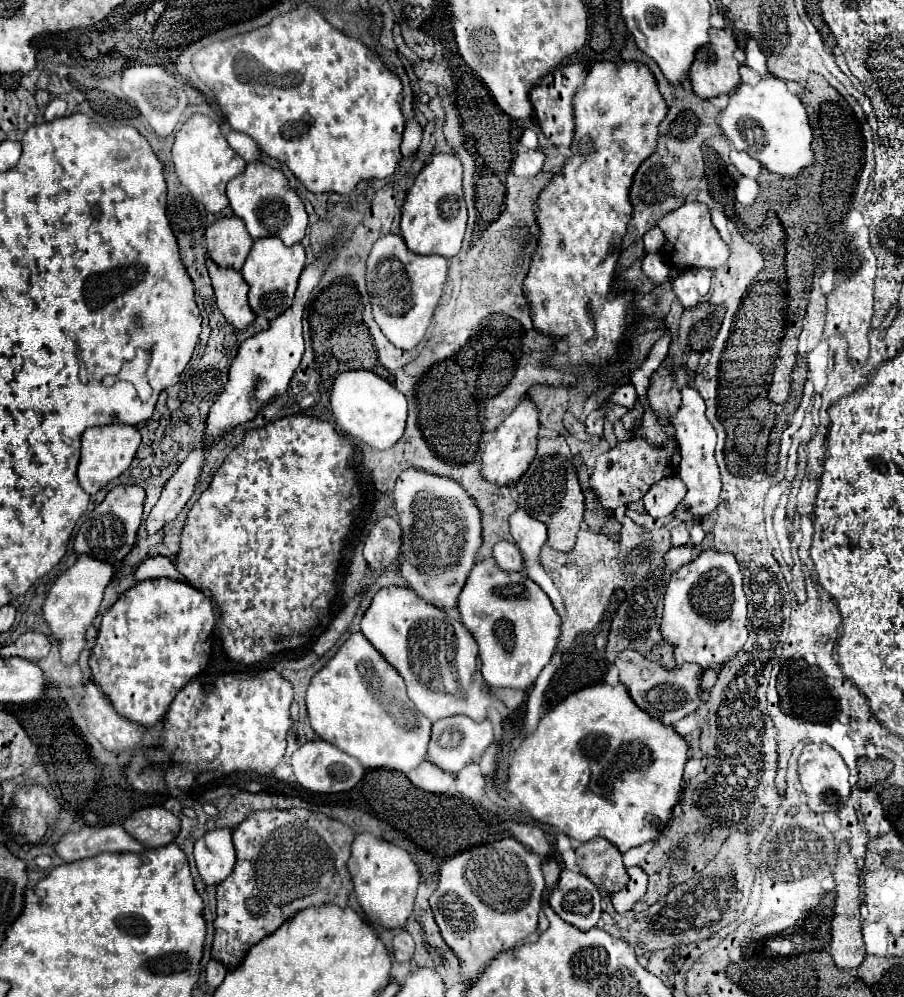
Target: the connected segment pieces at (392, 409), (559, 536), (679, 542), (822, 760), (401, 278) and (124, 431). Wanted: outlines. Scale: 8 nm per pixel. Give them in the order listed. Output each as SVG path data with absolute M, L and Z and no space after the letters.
M347 370L341 372L333 384L329 406L337 426L349 436L369 444L377 450L391 448L401 436L407 420L407 400L387 380L379 378L369 370Z
M537 456L531 464L529 470L519 478L517 482L517 492L519 492L519 506L535 520L541 520L547 524L547 534L549 540L547 544L555 550L567 552L575 544L575 534L581 526L583 520L583 490L577 480L577 472L573 464L565 456L545 456L547 460L541 460Z
M677 526L677 528L673 528L673 540L671 540L671 544L673 546L685 546L689 542L689 530L687 530L687 526Z
M807 744L801 752L799 758L799 776L803 782L803 790L807 794L807 804L815 810L815 812L831 812L831 810L839 810L851 790L849 784L849 768L845 766L841 754L831 748L829 744Z
M387 234L373 244L367 260L367 288L371 294L375 322L393 346L411 350L421 342L443 294L445 278L447 260L443 256L415 256L397 234Z
M97 426L85 430L81 438L81 460L77 468L77 478L81 488L89 494L95 494L107 482L123 474L131 466L139 442L141 442L141 434L135 426Z

